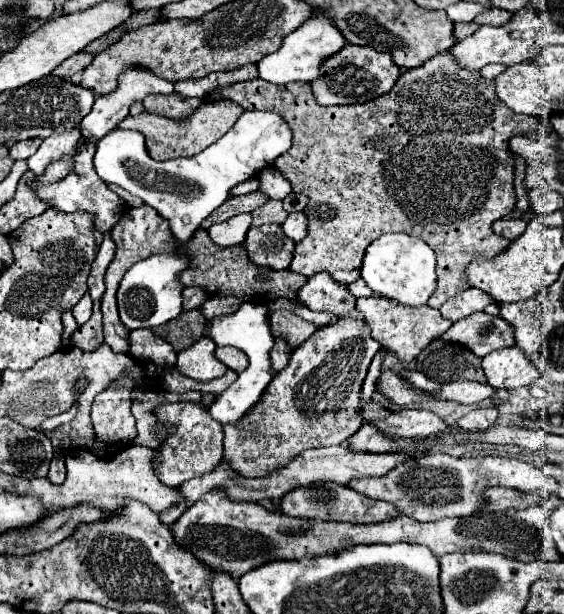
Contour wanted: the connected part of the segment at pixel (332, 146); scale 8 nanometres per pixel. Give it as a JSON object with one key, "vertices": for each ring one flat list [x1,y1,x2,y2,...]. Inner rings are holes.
{"vertices":[[440,54,440,56,434,56,432,60,428,60,426,64,422,64,420,68,412,68,408,72,404,72,400,76,400,80,394,84,392,92,368,102,368,104,354,104,354,106,320,106,316,100,314,100,314,94,312,94,312,88,310,84,304,84,304,82,288,82,284,86,276,86,276,84,270,84,262,78,256,78,256,80,248,80,248,82,236,82,232,86,226,86,226,88,220,88,218,92,240,104,244,110,274,110,276,114,284,116,284,120,292,126,292,132,294,132,294,146,292,150,288,150,284,156,280,156,280,160,276,160,276,168,284,174,284,178,292,184,292,190,294,192,302,192,310,198,310,208,306,208,306,214,310,218,310,226,308,226,308,236,304,240,300,240,296,244,296,250,294,250,294,258,292,258,292,264,290,264,290,270,292,272,298,272,298,274,304,274,304,276,312,276,312,274,318,274,318,272,328,272,336,282,340,284,350,284,352,280,360,278,360,268,362,268,362,258,364,258,364,252,366,248,376,240,380,238,382,234,388,234,388,232,404,232,404,234,410,234,410,236,416,236,416,238,422,238,424,242,428,242,428,246,436,252,436,272,438,272,438,288,434,290,434,294,430,296,428,304,432,308,440,308,448,298,452,298,454,294,470,288,468,284,468,278,464,274,464,270,468,268,468,264,476,258,488,258,492,260,494,256,502,254,508,246,510,246,510,240,506,238,500,238,492,232,492,222,510,214,516,206,516,194,514,194,514,154,508,146,510,138,514,136,528,136,528,134,534,134,534,132,540,132,544,130,544,118,540,116,522,116,522,114,514,114,498,96,496,96,496,90,494,90,494,80,486,80,482,78,478,72,472,72,468,68,462,68,456,58,450,54]]}

